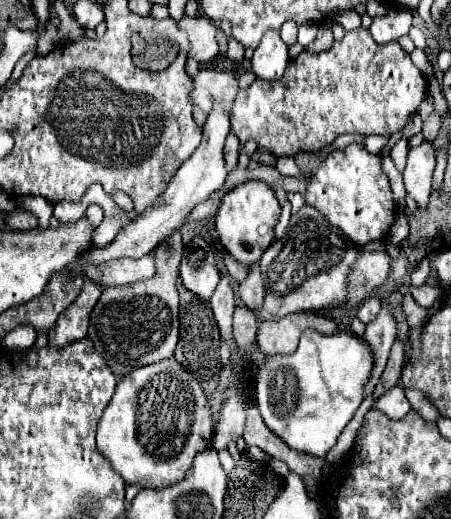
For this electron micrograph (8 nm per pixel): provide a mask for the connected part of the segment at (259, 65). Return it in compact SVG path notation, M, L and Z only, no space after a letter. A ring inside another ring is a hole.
M267 29L251 59L253 73L269 81L279 79L285 71L287 61L289 61L289 47L281 41L279 31Z

